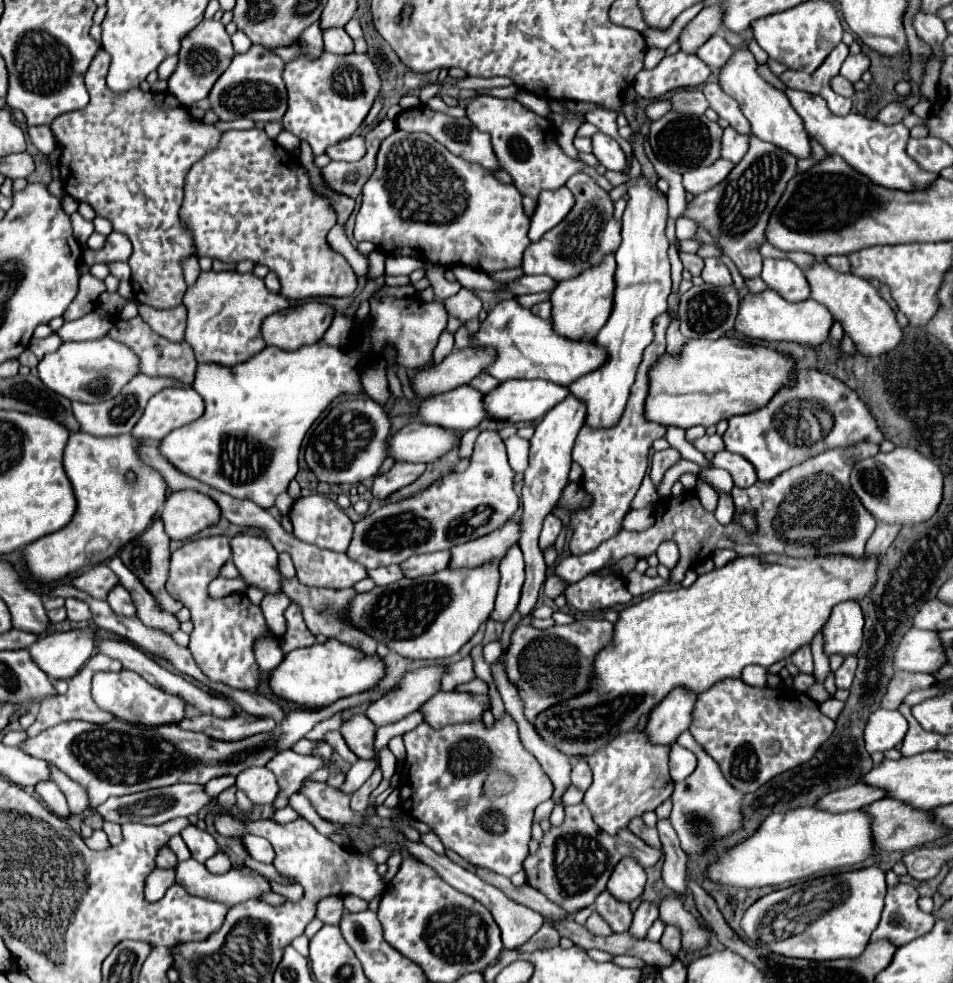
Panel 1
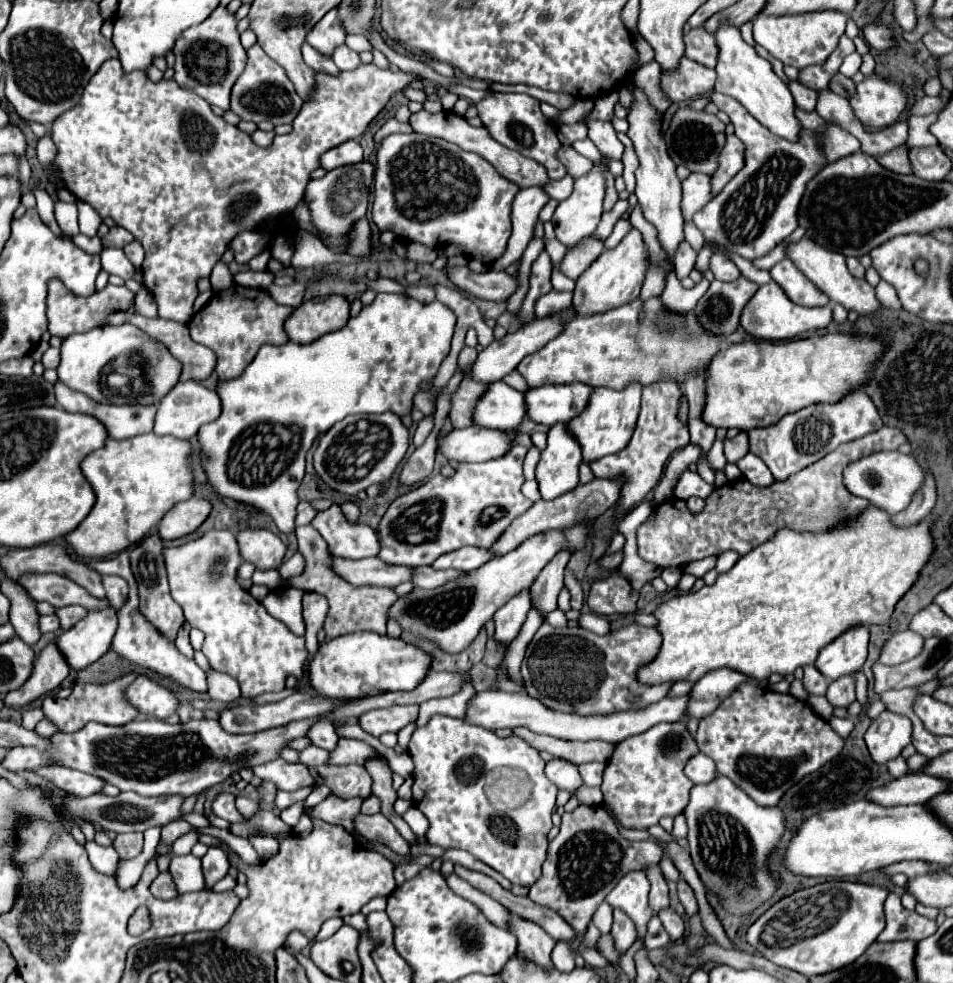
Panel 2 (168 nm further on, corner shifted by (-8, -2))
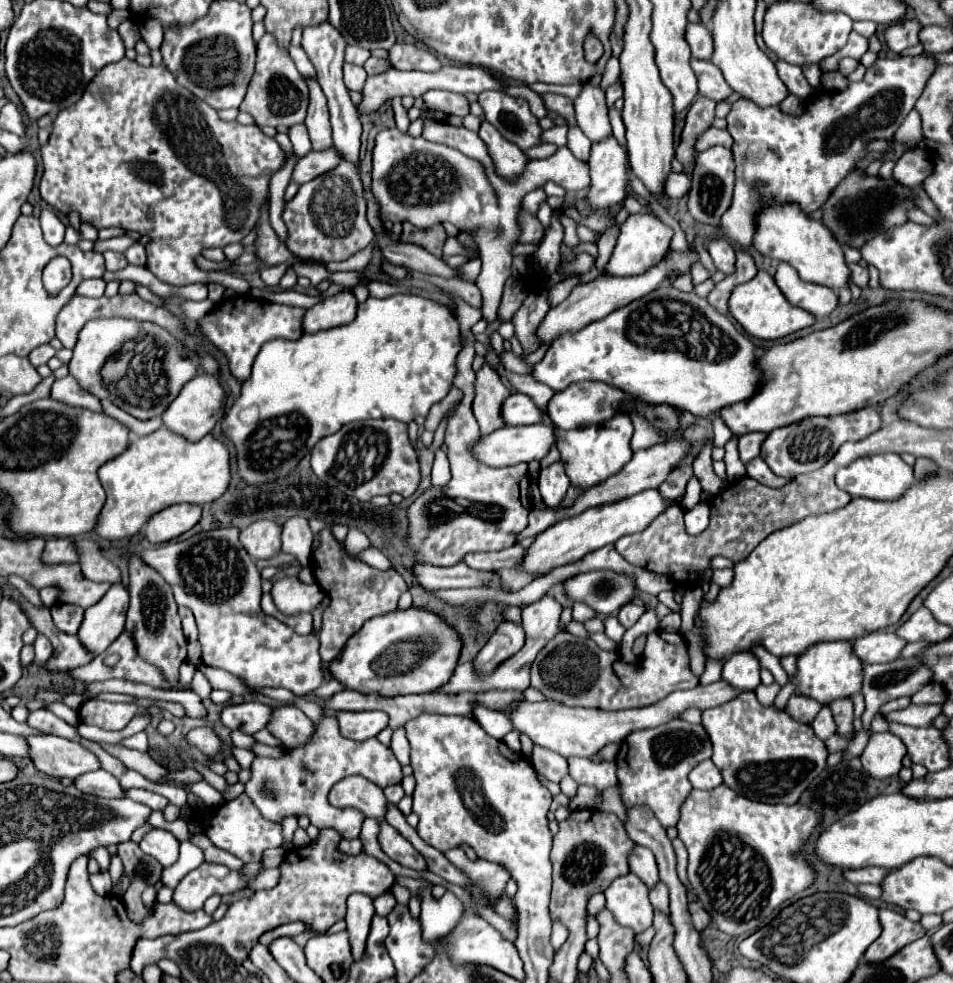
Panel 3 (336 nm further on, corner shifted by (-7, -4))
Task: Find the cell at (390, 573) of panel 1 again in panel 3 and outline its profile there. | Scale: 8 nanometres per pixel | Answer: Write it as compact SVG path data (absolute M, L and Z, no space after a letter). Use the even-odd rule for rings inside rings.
M517 568L500 569L496 571L496 574L500 576L504 590L509 592L518 591L533 581L530 580L529 573L526 574Z

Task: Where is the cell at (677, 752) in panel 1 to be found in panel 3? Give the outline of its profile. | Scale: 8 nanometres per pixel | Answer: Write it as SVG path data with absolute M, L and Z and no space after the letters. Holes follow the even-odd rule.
M706 760L706 762L700 762L700 764L690 772L690 782L692 782L694 788L712 790L712 788L720 786L724 780L722 780L720 770L712 764L712 760Z

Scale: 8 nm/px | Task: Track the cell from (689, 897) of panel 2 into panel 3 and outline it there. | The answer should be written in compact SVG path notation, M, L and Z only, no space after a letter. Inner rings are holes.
M700 902L690 904L688 910L690 910L690 914L692 914L692 922L694 922L694 928L696 928L698 932L702 932L702 930L706 930L706 928L710 926L710 914L700 906Z

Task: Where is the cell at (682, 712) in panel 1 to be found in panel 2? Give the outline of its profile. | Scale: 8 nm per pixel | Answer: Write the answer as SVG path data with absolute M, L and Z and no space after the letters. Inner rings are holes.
M721 668L721 672L709 672L709 676L703 676L689 692L687 712L685 712L685 718L681 718L681 722L687 724L691 718L701 720L709 716L721 704L721 700L725 700L725 696L729 696L729 692L733 692L733 688L737 688L737 684L743 684L743 682L749 682L749 680L725 668Z

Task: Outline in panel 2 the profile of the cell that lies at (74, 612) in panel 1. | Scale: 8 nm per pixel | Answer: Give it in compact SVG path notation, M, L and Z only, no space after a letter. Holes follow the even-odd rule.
M65 606L61 610L57 610L57 616L61 620L61 628L63 630L69 630L71 626L75 626L79 620L83 620L89 612L81 606Z

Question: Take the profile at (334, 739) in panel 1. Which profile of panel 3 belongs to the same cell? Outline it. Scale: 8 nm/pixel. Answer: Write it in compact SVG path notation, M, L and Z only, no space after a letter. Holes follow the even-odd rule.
M276 706L266 728L286 746L300 746L312 736L314 722L296 706Z

